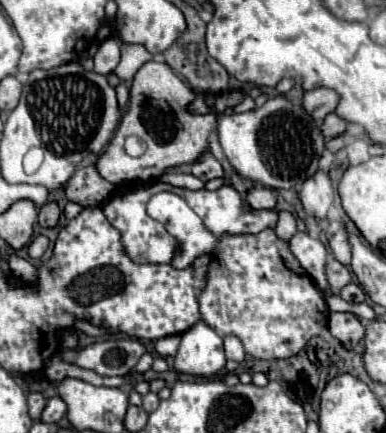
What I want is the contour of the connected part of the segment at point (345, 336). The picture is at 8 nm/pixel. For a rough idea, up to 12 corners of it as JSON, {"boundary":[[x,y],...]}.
{"boundary":[[329,314],[329,332],[353,348],[365,326],[351,314]]}

